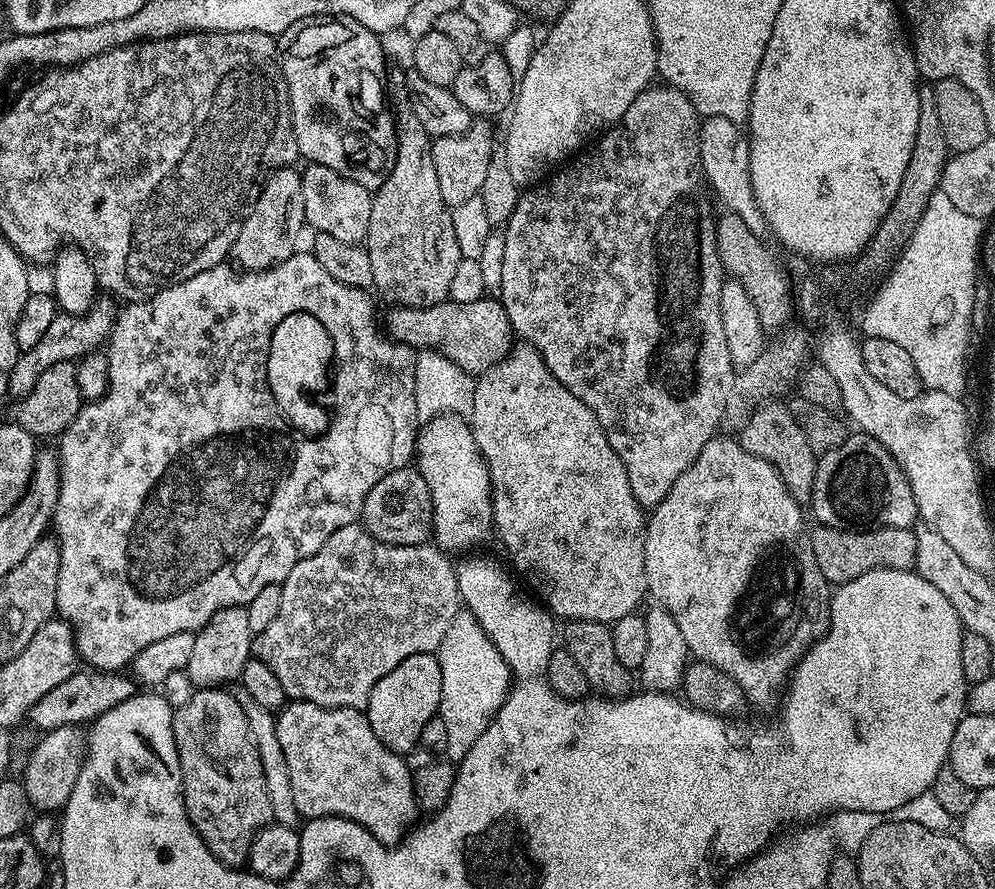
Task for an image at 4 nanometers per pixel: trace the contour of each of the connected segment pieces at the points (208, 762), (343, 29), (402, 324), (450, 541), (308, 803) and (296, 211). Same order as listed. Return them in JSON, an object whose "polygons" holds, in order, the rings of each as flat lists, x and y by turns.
{"polygons":[[[223,687,219,688,201,688,193,691,193,696,185,702,181,708,175,709,172,717,172,729,174,730,174,742,178,750,178,758,182,766,182,782,184,783,184,805,188,811,188,817,193,826,198,830,198,834,206,842,208,849,220,859,223,864,229,866,244,866,248,863,248,855,250,854,250,846,252,839,256,833,266,825,273,823,272,811,270,810,270,794,266,794,266,774,262,774,262,762,258,758,258,750,256,744,252,741,250,734,250,726,246,722,246,714,244,706,237,702,235,695]],[[330,16,327,18,313,18,307,22,301,22,290,26,283,32,278,38,278,55,280,58,280,69,282,74,286,78,286,86,288,87,288,93,290,94,290,110,292,111,292,129,296,135,296,151,301,157,305,156,305,161,311,162,313,164,321,164,322,166,330,166,330,170,338,170,338,174,342,174,346,178,350,178,354,182,358,182,358,186,367,188,369,190,375,190,382,186,382,182,386,182,386,178,390,174,390,170,394,170,394,158,396,157,396,122,394,119,393,109,390,107,388,109,388,104,384,101,384,84,386,88,386,80,384,76,384,48,380,45,381,37,375,32,366,30,366,26,362,26,356,20,351,20,349,16]],[[485,298,459,304,453,300,446,299,440,304,426,306,425,308,401,308,392,306,387,309,389,312,382,316,382,328,392,339,400,344,408,344,417,350,427,350,439,353,450,362,454,362,469,374,479,374,485,372,490,366,494,366,498,361,512,349,514,343,514,333,510,326,510,318,506,318,504,305,496,298]],[[441,414,427,421,419,429,414,464,415,467,420,469,422,478,426,478,426,486,430,486,432,531,435,543,449,553,460,552,459,554,464,554,469,550,479,549,476,547,488,535,490,537,493,535,492,487,490,486,488,467,474,442,471,423,465,417,463,420,462,417,456,415,460,414]],[[292,700,276,716,276,729,290,770,294,806,305,821,341,816,361,824,380,844,389,846,399,844,417,823,413,769,408,769,401,753,391,752,374,734,361,709,323,708]],[[292,166,277,168,260,189,248,217,238,230,238,238,230,253,231,259,243,271,262,272,273,268,297,252,300,231,305,231,304,203,302,202,302,175]]]}

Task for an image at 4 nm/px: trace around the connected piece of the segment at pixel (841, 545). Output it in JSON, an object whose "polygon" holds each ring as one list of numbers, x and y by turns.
{"polygon":[[825,524,813,527,812,549,818,570,828,579,829,585,839,586,850,582,870,570,889,568,909,571,916,563,916,535,912,528,869,528,853,530,850,528,831,528]]}

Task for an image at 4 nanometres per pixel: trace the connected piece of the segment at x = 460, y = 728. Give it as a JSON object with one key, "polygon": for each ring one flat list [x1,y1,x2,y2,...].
{"polygon":[[467,610,457,612,454,622,450,622,450,630,446,630,446,638,442,638,438,655,442,666,442,698,438,715,442,722,446,722,447,755,459,762,496,717,496,711,508,697,513,678,494,642]]}

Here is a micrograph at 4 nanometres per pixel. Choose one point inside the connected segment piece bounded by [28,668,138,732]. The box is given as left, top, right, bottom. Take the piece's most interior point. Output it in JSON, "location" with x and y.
{"location":[83,697]}

